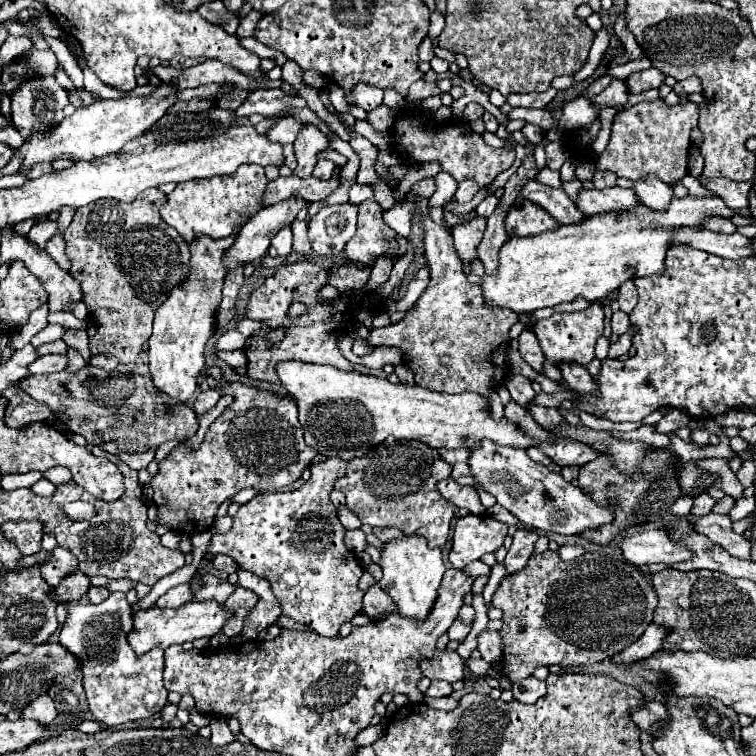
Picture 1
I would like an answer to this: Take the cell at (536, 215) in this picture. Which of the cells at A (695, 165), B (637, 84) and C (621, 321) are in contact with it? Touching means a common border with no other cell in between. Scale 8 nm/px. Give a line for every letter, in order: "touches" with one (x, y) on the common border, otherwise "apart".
A: apart
B: apart
C: apart

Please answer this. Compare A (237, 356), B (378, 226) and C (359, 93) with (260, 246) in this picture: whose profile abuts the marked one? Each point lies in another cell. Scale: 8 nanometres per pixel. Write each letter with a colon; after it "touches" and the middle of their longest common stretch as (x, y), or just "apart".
A: apart
B: apart
C: apart

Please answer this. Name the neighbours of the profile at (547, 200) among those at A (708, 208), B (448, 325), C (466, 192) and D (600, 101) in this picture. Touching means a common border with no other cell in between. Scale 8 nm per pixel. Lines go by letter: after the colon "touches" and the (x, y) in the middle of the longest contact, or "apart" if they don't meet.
A: touches (574, 223)
B: apart
C: apart
D: apart

